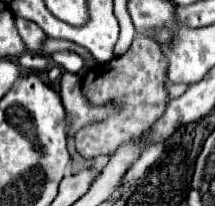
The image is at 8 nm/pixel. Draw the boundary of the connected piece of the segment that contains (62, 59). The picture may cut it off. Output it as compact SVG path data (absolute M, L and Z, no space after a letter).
M60 50L60 52L52 52L52 60L58 64L58 66L62 66L64 70L68 70L68 72L80 72L82 68L86 68L88 66L88 62L80 56L80 54L76 54L76 52L68 52L68 50Z

